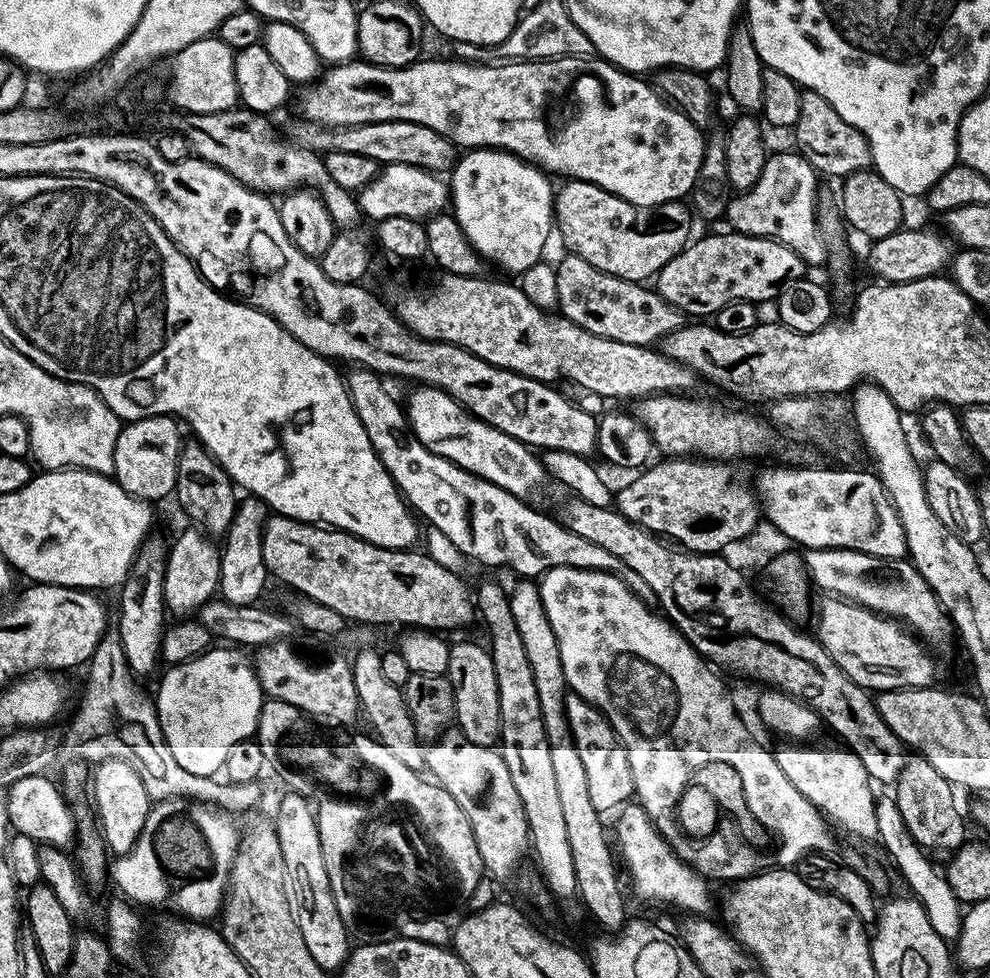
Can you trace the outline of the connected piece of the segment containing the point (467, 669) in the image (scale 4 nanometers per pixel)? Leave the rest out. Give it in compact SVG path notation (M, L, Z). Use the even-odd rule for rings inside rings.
M455 644L450 647L450 662L446 673L454 690L455 723L464 737L478 746L492 746L500 735L498 710L498 678L494 674L491 651L478 644Z

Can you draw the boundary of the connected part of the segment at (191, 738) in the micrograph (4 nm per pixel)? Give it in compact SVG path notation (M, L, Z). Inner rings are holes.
M212 646L207 651L180 664L171 665L154 692L161 732L175 761L192 775L215 777L220 767L232 759L236 744L256 735L258 718L266 699L264 687L256 676L256 665L247 651L236 646Z

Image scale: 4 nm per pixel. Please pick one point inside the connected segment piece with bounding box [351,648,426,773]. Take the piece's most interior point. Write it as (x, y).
(383, 703)

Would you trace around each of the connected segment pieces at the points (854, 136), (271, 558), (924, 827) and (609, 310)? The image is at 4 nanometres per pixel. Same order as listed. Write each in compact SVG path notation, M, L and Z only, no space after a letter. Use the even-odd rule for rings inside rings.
M804 90L800 93L800 101L802 110L798 110L798 122L794 129L795 147L821 177L843 178L871 165L872 151L867 138L857 128L850 126L850 122L846 122L846 118L842 118L842 114L838 114L838 110L834 110L834 106L822 98L822 94Z
M269 515L267 522L264 523L264 533L262 534L262 558L266 562L266 570L269 577L273 581L281 580L288 588L293 588L296 594L301 597L313 600L314 602L322 602L322 606L330 606L330 610L334 610L334 614L343 616L345 621L355 622L360 626L375 626L374 624L408 624L412 630L444 630L440 628L460 628L463 624L468 624L474 620L474 596L464 585L464 576L458 572L446 570L446 566L438 566L438 562L434 562L434 558L428 556L427 551L405 550L403 548L383 548L382 546L374 546L370 542L366 542L362 538L358 538L349 532L342 532L339 528L329 528L319 524L307 524L301 520L292 520L289 516Z
M919 754L909 759L904 767L904 773L894 785L894 799L898 810L902 810L906 830L910 830L910 834L920 843L921 848L929 853L952 854L966 843L964 816L956 805L955 794L957 795L954 785L946 778L942 778L942 774L938 774L938 770L934 770L934 766L930 766L930 762Z
M568 254L565 257L556 268L558 308L563 319L573 320L575 324L582 326L582 330L590 330L590 334L598 334L602 338L614 338L614 342L630 342L634 346L647 348L659 345L660 341L666 339L674 330L685 326L685 314L670 306L670 302L663 300L656 290L642 290L637 281L606 274L598 270L598 266L590 266L590 262L586 262L586 258L581 256Z

